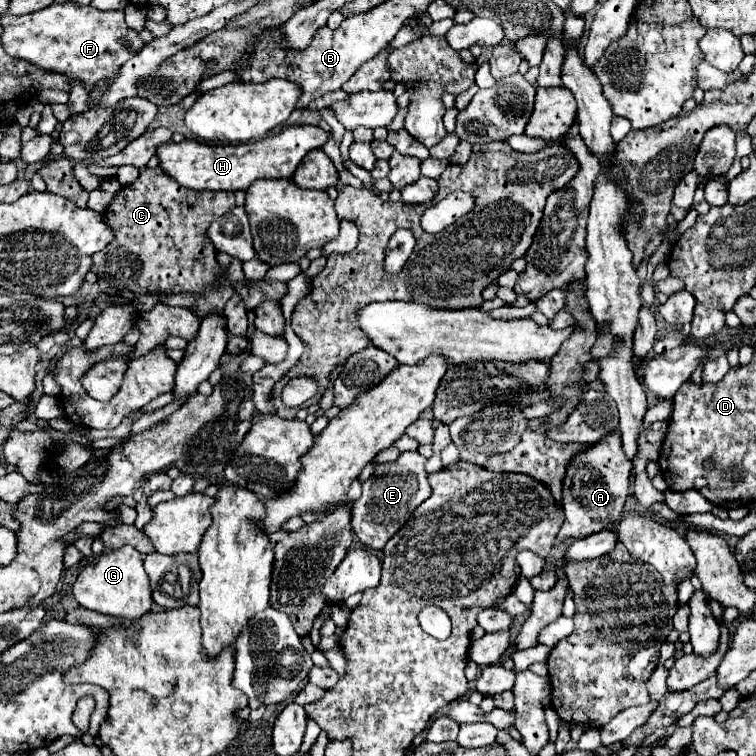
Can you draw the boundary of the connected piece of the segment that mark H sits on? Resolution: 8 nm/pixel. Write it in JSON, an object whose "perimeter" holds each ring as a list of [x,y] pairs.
{"perimeter":[[[286,126],[276,136],[228,146],[210,146],[198,140],[166,142],[156,150],[160,168],[180,186],[192,190],[248,190],[260,178],[292,178],[300,160],[314,148],[322,148],[328,134],[318,126]]]}

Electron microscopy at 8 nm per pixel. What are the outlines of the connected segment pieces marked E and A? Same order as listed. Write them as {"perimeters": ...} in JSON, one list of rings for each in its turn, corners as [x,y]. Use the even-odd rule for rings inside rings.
{"perimeters":[[[[404,452],[396,462],[378,464],[374,474],[362,484],[362,496],[352,506],[352,528],[366,548],[376,552],[382,550],[412,516],[412,512],[432,494],[424,464],[426,458],[418,452]]],[[[610,432],[590,450],[578,454],[566,470],[562,488],[562,508],[566,514],[562,530],[572,530],[574,538],[586,538],[590,534],[602,532],[620,520],[622,508],[628,496],[632,476],[632,460],[622,452],[620,432]]]]}

